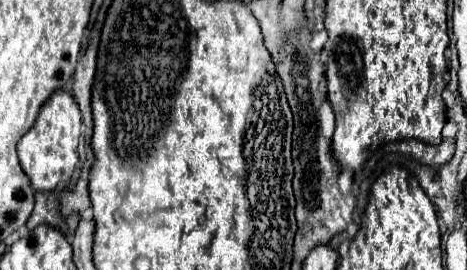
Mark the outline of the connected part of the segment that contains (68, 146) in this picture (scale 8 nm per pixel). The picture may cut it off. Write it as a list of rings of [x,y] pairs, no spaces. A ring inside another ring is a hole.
[[[56,91],[46,105],[42,105],[34,127],[18,141],[20,167],[34,185],[34,191],[54,191],[60,181],[70,181],[74,167],[78,163],[78,143],[80,143],[80,109],[74,97],[66,91]]]

